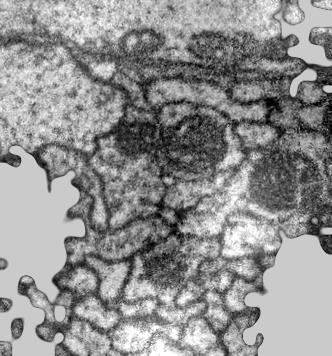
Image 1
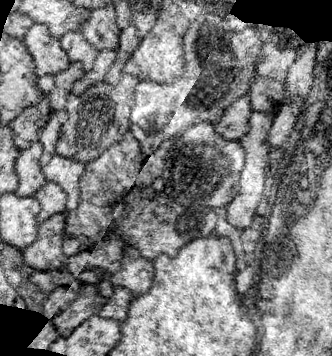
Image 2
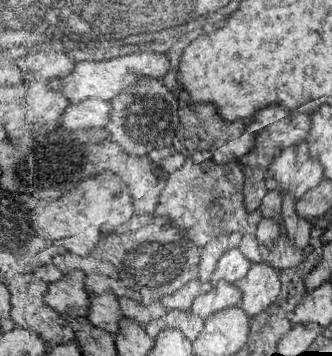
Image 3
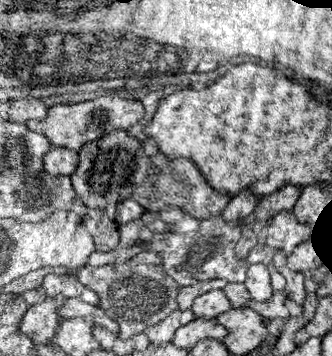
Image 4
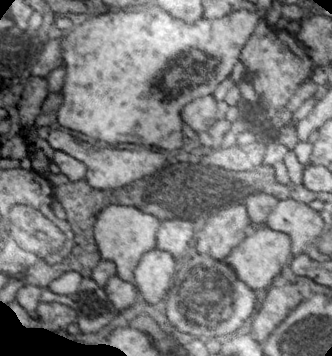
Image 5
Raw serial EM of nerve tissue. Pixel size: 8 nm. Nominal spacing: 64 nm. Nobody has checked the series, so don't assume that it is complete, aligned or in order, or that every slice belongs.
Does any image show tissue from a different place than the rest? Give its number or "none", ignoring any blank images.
5

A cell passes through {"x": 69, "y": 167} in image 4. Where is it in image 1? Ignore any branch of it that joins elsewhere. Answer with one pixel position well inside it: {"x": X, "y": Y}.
{"x": 254, "y": 136}

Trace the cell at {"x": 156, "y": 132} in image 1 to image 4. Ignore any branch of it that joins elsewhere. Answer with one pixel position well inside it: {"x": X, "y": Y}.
{"x": 181, "y": 187}

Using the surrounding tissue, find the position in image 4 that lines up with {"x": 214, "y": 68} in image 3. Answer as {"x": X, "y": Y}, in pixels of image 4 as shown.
{"x": 200, "y": 123}

